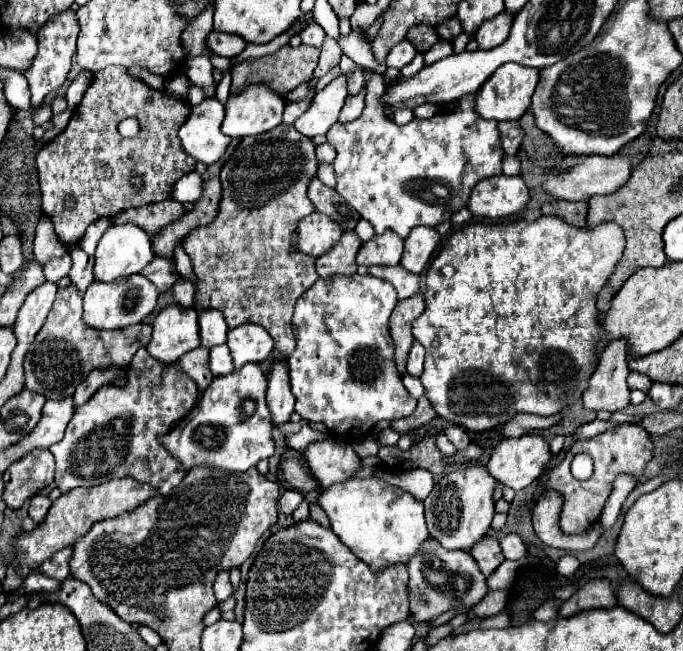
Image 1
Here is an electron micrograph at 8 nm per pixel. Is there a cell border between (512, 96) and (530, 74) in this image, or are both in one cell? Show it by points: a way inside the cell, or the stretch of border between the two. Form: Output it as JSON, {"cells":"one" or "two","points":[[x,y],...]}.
{"cells":"one","points":[[530,85]]}

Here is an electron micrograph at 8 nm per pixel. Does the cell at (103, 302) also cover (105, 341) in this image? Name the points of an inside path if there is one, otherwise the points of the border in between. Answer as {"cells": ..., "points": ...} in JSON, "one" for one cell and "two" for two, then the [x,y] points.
{"cells":"two","points":[[83,295],[83,319],[92,328],[99,328],[101,331],[114,331],[132,327],[134,324],[143,322]]}

